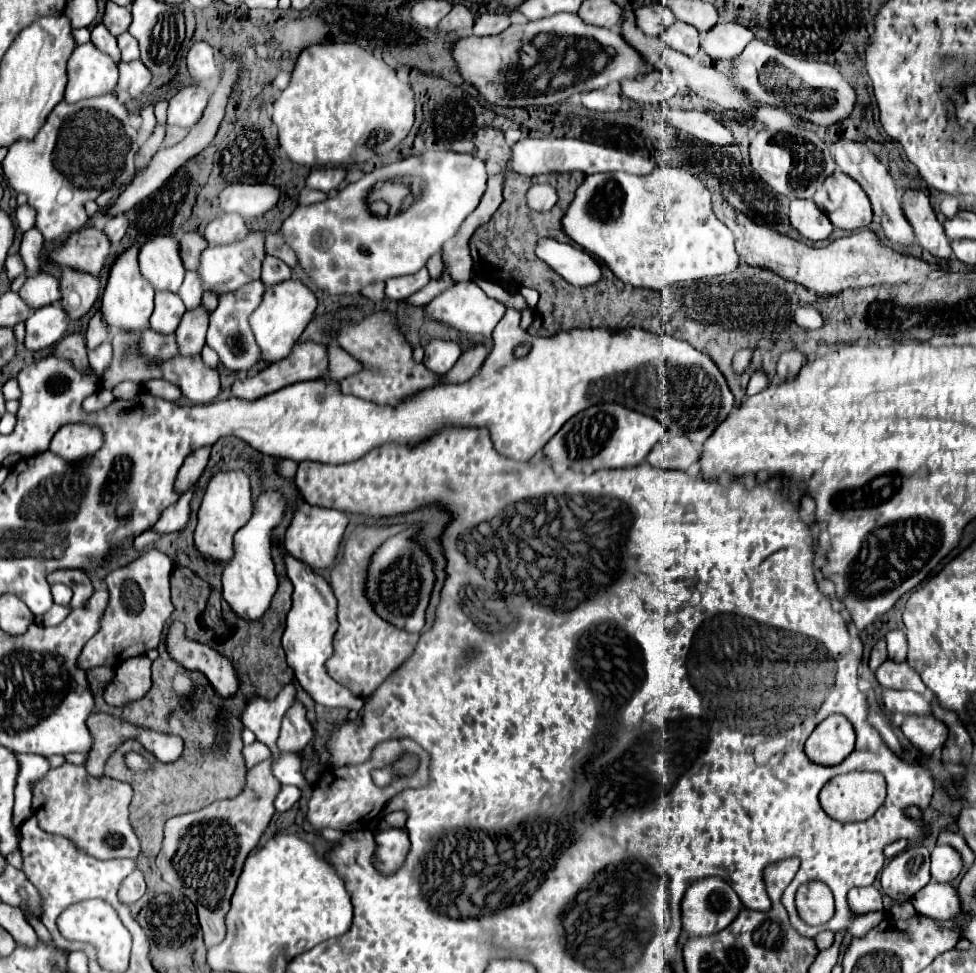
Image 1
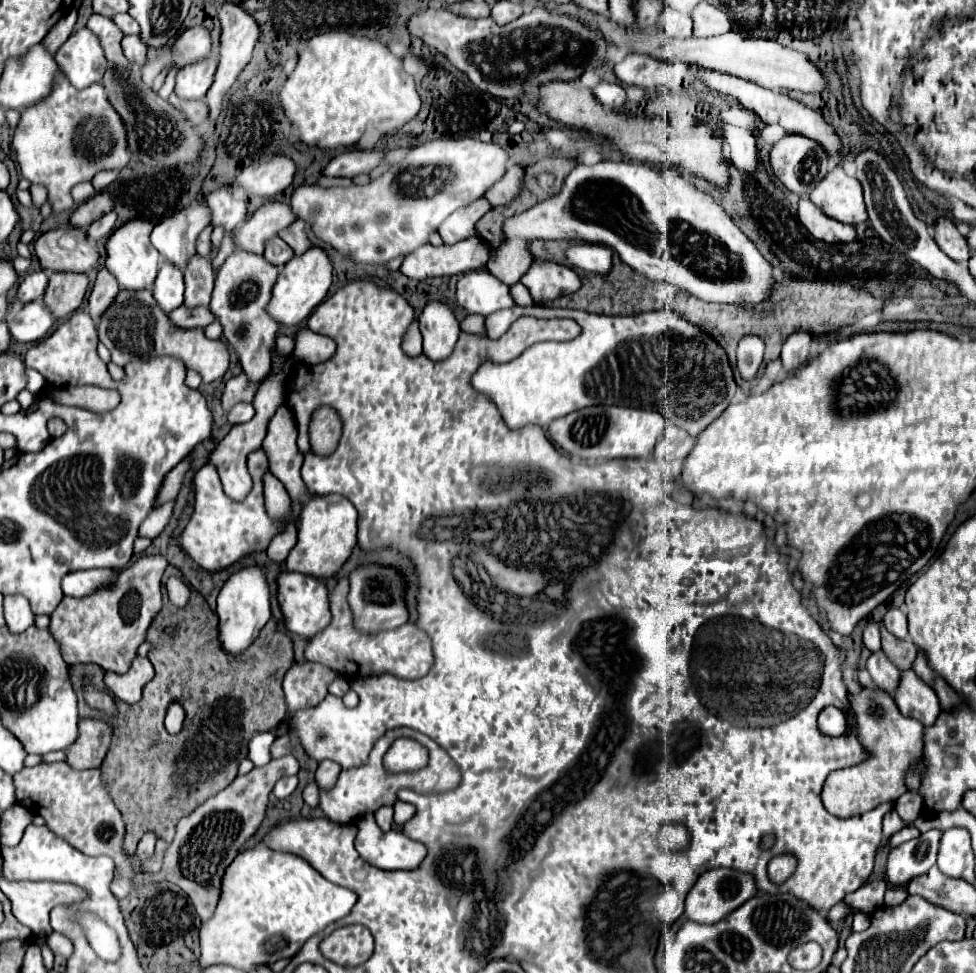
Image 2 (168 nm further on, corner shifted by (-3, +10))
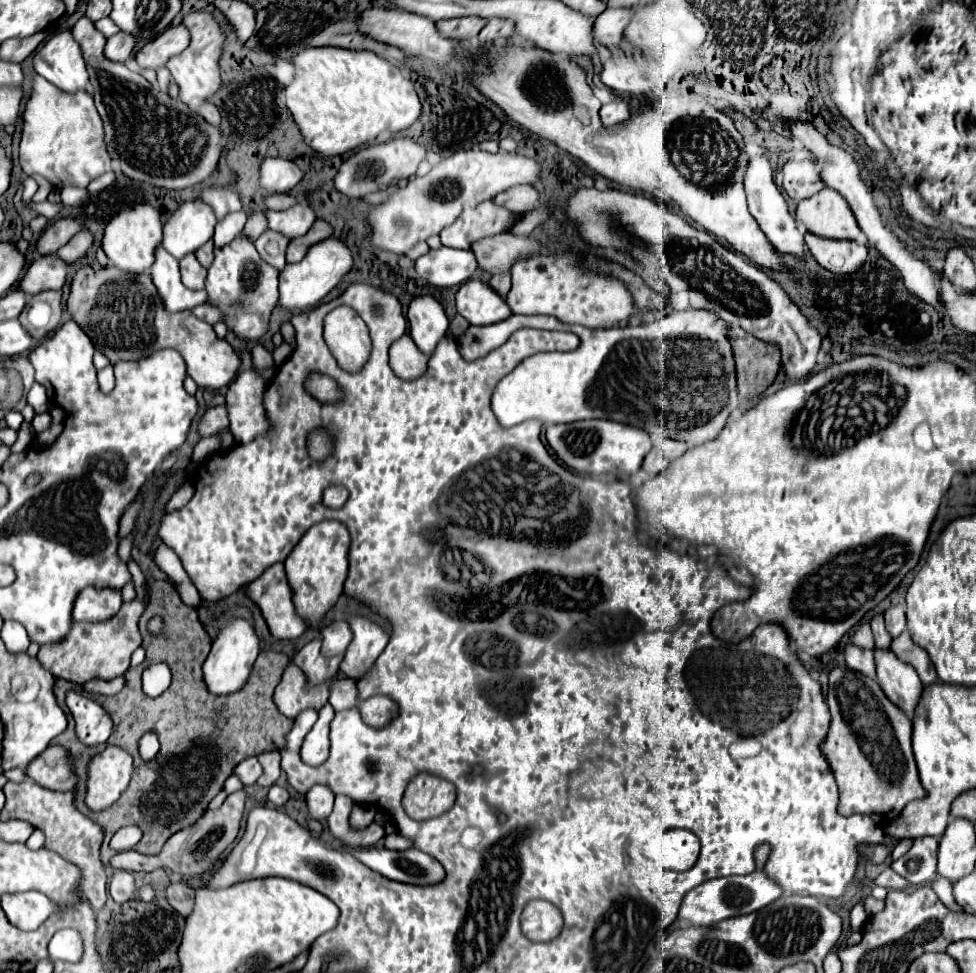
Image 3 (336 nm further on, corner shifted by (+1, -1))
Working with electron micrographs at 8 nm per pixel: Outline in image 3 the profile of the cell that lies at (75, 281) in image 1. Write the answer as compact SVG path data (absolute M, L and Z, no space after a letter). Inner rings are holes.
M42 291L30 297L30 303L24 308L18 321L34 337L34 341L42 341L48 333L52 333L62 319L64 303L60 291Z

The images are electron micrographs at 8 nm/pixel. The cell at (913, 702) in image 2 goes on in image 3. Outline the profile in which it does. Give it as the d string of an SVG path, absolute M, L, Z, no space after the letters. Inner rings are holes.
M874 649L874 659L876 681L886 697L906 715L912 715L922 691L922 681L916 675L914 667L900 661L890 649Z

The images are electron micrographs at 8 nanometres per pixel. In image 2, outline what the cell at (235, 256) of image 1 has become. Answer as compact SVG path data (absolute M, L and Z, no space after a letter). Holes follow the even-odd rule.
M266 202L260 206L252 218L248 218L240 228L234 230L234 244L238 250L262 254L264 242L276 236L280 228L292 224L296 216L292 216L288 204L280 202Z

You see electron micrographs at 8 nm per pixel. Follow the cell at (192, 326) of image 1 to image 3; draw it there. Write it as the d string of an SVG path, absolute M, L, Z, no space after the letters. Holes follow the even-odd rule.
M188 253L180 259L180 275L182 275L182 283L188 289L204 289L206 269L198 263L194 253Z

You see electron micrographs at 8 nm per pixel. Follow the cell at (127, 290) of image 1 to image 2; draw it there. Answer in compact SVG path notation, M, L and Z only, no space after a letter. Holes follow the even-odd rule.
M148 220L126 222L112 234L112 240L108 240L106 244L106 250L108 250L106 270L118 280L118 286L122 290L148 290L156 280L162 260L160 260L160 254L150 244L150 232L152 232L152 224Z

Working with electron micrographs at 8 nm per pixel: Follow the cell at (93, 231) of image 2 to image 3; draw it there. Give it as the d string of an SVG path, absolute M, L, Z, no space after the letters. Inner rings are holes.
M80 231L64 247L60 247L56 251L56 255L66 263L76 263L76 261L80 261L84 257L84 253L92 245L92 241L94 241L94 235L90 231Z

